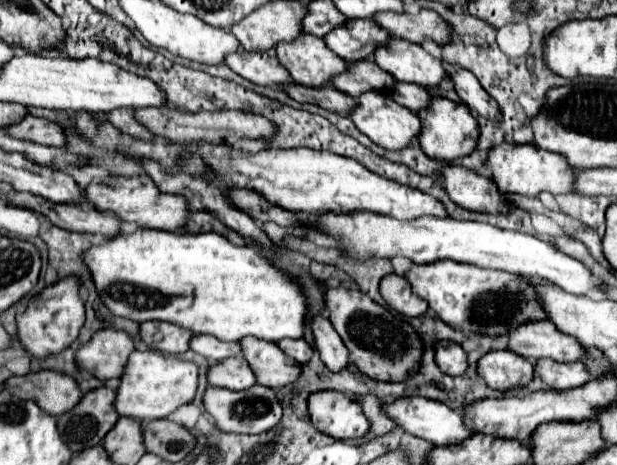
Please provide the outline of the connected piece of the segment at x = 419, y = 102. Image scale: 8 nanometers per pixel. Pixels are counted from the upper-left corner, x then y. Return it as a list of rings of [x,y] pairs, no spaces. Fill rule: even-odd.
[[[396,83],[394,91],[392,91],[392,99],[404,107],[408,107],[410,111],[422,111],[430,105],[430,93],[424,87],[418,87],[416,83]]]

